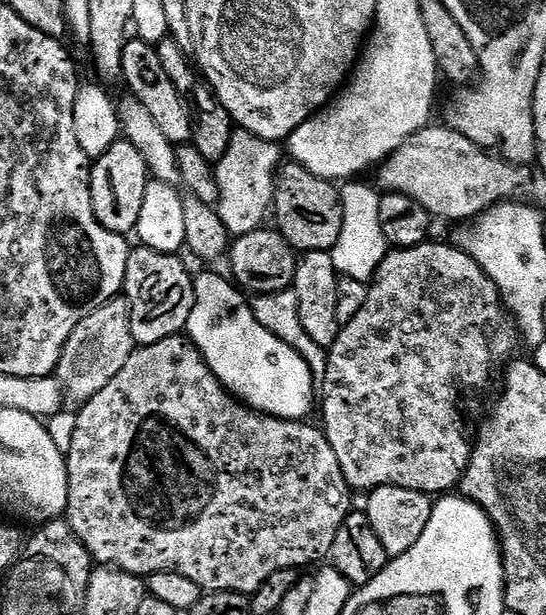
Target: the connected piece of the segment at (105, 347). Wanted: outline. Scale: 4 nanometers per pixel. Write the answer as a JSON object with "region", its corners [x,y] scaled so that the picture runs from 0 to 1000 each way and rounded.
{"region":[[[216,480],[159,512],[159,519],[130,538],[130,551],[123,551],[115,564],[101,608],[117,644],[139,655],[165,652],[196,629],[196,623],[203,623],[203,616],[211,616],[211,610],[218,610],[218,603],[225,603],[225,590],[233,590],[245,566],[236,493],[227,481]]]}

